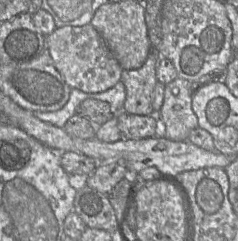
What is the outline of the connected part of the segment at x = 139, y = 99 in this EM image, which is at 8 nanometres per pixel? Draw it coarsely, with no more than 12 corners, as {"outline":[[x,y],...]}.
{"outline":[[151,47],[139,69],[123,70],[123,111],[154,113],[159,51]]}

